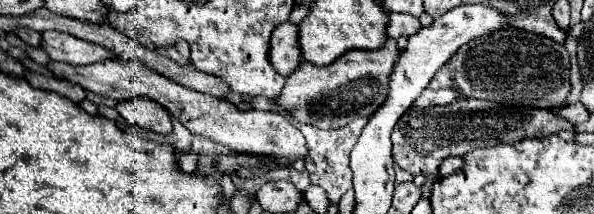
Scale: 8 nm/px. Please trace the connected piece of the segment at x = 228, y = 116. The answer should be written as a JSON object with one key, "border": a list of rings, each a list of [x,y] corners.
{"border":[[[102,60],[88,66],[70,66],[64,62],[50,62],[48,68],[54,72],[54,76],[80,84],[84,90],[92,90],[102,98],[110,98],[114,102],[124,102],[134,96],[152,98],[160,106],[164,106],[174,118],[178,118],[180,124],[186,126],[192,134],[224,144],[234,152],[264,154],[282,162],[294,162],[296,158],[306,156],[306,140],[303,134],[284,116],[262,112],[262,110],[242,112],[228,100],[220,100],[196,90],[188,90],[176,82],[170,82],[168,78],[146,68],[140,60],[134,60],[134,62]]]}

